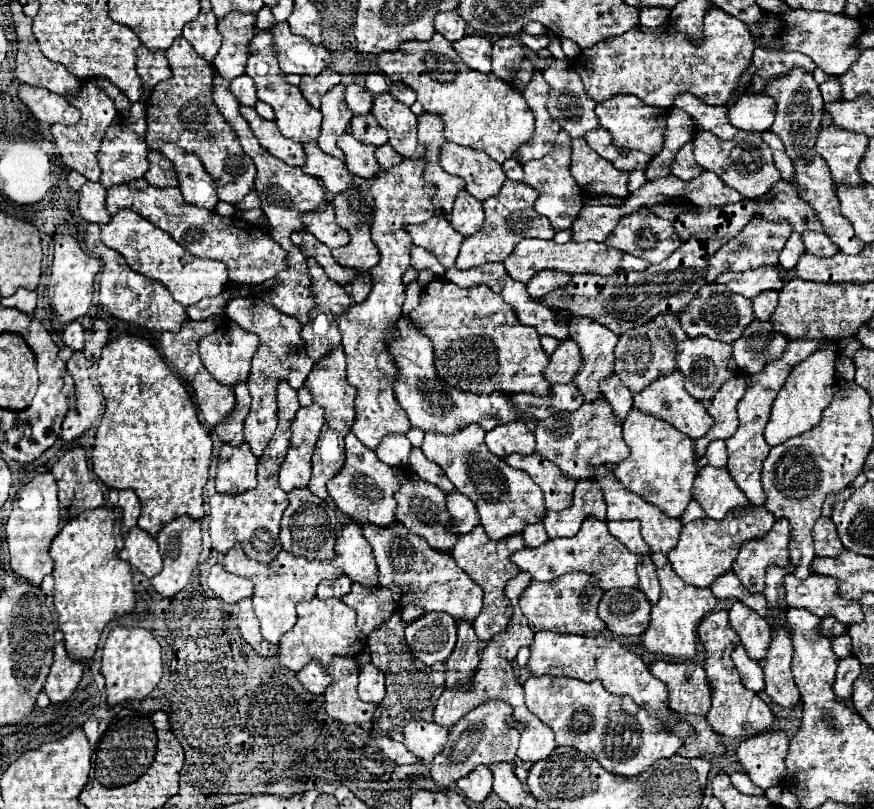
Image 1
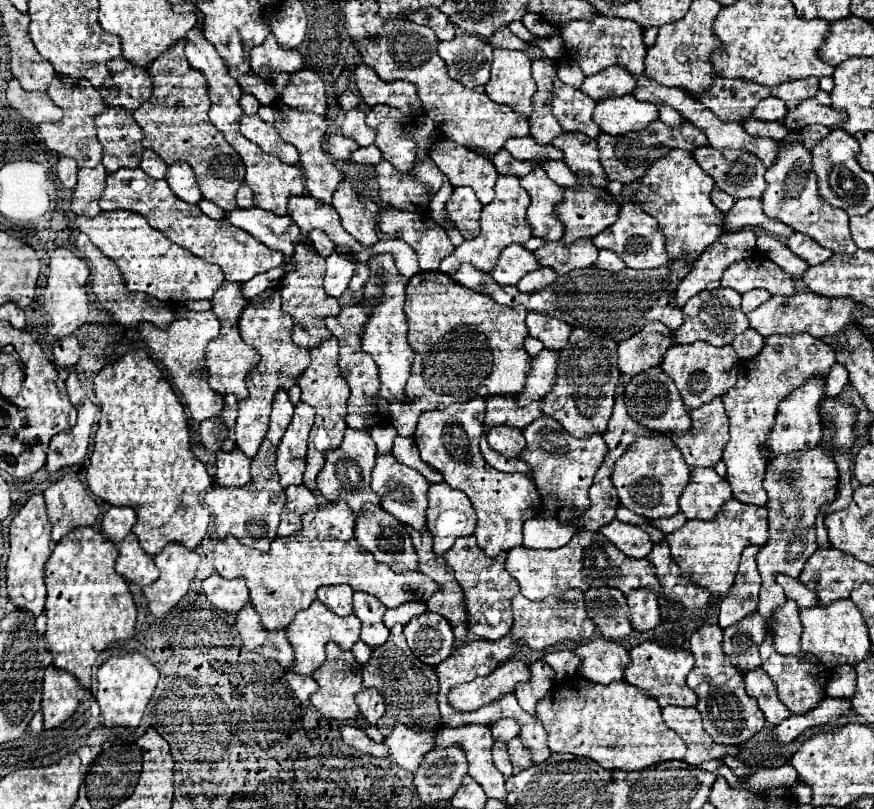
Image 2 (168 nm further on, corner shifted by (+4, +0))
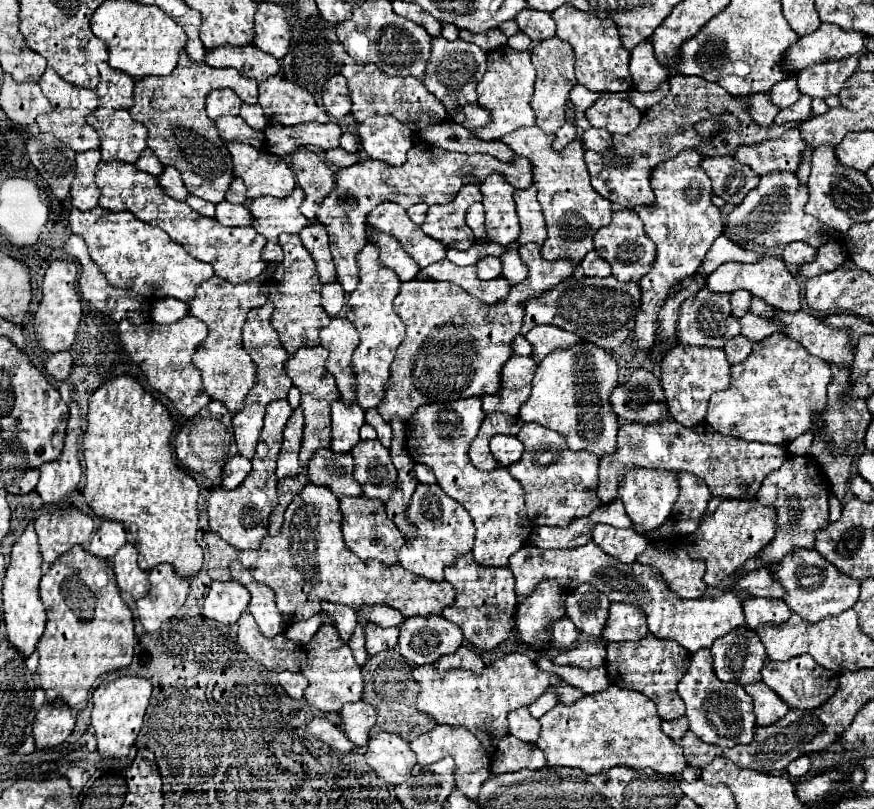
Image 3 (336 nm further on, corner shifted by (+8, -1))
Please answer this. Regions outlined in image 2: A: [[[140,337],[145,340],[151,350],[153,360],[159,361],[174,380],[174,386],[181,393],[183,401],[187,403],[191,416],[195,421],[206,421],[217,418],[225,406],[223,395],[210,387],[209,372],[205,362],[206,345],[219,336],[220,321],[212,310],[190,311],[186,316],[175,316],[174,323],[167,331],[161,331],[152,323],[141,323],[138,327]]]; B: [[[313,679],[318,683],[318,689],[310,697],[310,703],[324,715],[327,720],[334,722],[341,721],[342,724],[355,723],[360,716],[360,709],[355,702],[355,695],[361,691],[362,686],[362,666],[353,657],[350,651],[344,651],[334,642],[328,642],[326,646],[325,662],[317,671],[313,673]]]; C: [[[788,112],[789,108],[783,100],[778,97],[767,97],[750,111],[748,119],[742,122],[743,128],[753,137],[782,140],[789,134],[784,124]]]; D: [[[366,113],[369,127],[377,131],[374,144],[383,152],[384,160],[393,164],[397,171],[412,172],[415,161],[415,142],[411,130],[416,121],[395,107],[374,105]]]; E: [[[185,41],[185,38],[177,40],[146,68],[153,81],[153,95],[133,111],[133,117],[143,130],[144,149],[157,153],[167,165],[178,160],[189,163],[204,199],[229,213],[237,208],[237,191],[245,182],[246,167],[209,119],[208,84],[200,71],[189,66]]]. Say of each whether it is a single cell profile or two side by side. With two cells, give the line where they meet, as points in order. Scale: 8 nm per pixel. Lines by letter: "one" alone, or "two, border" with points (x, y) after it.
A: one
B: one
C: two, border (748, 119), (756, 119), (758, 121), (778, 120), (783, 122)
D: one
E: one

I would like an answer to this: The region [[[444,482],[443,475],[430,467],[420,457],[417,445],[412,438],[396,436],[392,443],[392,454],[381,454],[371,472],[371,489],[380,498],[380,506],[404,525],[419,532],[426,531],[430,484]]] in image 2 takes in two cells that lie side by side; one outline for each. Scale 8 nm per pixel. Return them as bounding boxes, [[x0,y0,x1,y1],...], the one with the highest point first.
[[392,435,444,484],[370,454,430,531]]

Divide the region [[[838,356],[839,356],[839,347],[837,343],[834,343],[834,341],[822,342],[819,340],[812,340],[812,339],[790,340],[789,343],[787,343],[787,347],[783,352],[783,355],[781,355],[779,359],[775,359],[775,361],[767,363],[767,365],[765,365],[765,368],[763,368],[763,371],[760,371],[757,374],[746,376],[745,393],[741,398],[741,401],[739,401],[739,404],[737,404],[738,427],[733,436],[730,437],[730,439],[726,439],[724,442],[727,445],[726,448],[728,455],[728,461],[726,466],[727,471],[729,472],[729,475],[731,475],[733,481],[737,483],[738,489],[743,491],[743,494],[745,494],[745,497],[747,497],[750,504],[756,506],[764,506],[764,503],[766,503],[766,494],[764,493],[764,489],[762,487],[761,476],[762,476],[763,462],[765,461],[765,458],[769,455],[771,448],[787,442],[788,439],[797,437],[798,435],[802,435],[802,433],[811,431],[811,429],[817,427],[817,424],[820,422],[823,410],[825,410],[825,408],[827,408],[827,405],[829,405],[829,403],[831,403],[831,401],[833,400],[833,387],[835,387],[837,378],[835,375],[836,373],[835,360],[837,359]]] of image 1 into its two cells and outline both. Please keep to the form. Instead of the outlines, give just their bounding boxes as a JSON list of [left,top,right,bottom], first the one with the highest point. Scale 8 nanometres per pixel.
[[724,339,824,506],[764,341,839,448]]

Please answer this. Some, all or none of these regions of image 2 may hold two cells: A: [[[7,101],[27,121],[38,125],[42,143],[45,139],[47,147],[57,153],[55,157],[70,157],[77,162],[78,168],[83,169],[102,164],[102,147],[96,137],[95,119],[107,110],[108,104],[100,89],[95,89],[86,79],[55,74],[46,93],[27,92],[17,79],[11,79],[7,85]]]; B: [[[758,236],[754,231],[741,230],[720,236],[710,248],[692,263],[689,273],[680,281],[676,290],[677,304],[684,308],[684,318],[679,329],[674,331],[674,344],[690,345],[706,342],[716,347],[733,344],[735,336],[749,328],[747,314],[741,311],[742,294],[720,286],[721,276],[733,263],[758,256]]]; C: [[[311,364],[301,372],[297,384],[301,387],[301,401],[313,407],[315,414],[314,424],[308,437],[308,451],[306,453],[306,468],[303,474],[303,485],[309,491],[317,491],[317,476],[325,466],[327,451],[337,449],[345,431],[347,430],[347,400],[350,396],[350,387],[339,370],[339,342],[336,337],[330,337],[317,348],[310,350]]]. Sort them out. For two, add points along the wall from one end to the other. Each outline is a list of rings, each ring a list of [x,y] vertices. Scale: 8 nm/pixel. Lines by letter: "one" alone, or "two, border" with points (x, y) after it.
A: two, border (47, 92), (48, 97), (62, 111), (62, 116), (55, 122), (43, 122), (38, 125)
B: two, border (719, 286), (710, 289), (704, 288), (695, 293), (684, 304), (684, 307)
C: one

